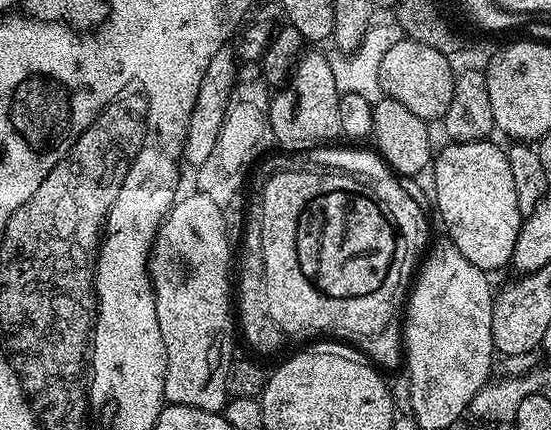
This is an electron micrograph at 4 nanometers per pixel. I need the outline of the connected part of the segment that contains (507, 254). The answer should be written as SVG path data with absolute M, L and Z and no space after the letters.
M493 140L484 141L456 141L446 143L442 150L437 150L436 156L432 161L432 174L434 173L434 201L438 204L438 217L446 224L448 239L460 251L460 255L464 255L464 259L468 259L468 263L472 263L476 267L487 271L493 269L502 269L505 265L509 266L514 258L514 248L516 247L516 239L522 230L522 222L524 215L520 211L520 207L516 203L516 186L512 183L512 167L508 167L508 159L506 158L506 149L503 146L493 145Z

